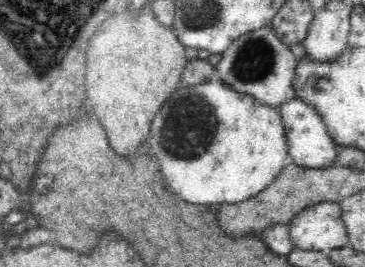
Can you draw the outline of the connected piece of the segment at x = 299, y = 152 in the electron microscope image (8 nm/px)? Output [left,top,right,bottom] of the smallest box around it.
[278,97,338,169]

